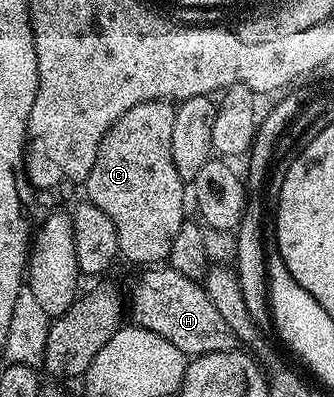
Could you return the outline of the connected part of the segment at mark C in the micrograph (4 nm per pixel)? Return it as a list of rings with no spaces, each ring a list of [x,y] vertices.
[[[160,99],[127,109],[107,129],[95,165],[91,165],[91,173],[83,181],[88,202],[103,209],[111,217],[111,225],[115,225],[122,260],[145,263],[141,265],[168,260],[171,241],[175,241],[175,233],[186,222],[187,183],[179,177],[179,169],[175,169],[171,157],[171,129],[176,112],[172,102]]]

